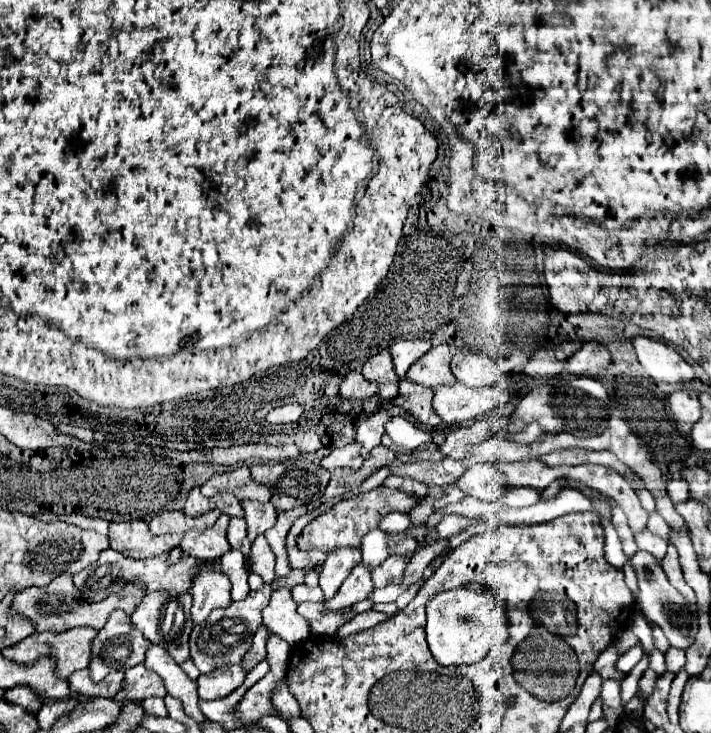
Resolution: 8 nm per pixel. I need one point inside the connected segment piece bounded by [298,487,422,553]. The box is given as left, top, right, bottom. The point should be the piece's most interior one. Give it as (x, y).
(345, 524)

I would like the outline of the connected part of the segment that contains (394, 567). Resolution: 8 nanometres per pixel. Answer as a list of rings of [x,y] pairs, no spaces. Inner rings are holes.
[[[388,557],[376,571],[372,571],[374,587],[386,587],[390,583],[402,583],[404,573],[412,557]]]

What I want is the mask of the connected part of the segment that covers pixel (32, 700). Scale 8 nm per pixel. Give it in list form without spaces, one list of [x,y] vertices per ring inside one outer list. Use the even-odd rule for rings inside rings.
[[[12,687],[6,691],[4,697],[6,697],[6,701],[12,701],[12,703],[24,707],[30,713],[36,713],[42,707],[42,701],[26,687]]]

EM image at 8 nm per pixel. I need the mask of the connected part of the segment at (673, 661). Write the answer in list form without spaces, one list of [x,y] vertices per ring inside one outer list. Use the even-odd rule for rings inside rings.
[[[670,647],[666,651],[666,667],[684,667],[684,661],[686,661],[684,651],[680,651],[676,647]]]

